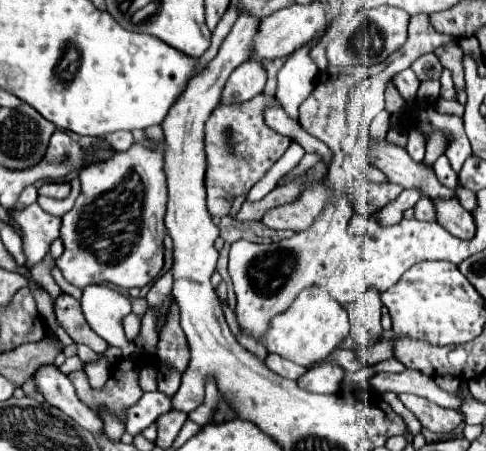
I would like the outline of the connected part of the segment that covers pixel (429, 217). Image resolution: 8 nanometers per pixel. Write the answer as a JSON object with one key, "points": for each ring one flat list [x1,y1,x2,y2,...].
{"points":[[421,197,419,201,417,201,417,205,415,205,415,217,419,219,419,221,437,221,437,211,435,211,435,207,433,207,433,203,425,197]]}

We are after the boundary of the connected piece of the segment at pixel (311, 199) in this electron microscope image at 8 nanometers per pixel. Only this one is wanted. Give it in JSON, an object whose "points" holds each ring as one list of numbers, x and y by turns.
{"points":[[317,181,307,187,307,191,299,197,299,201,267,211,263,217,263,225,271,229,303,231,315,221,315,217,323,211,327,201,329,201,327,185,325,181]]}

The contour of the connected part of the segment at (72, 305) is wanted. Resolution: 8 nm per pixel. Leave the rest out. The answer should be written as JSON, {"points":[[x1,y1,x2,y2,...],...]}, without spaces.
{"points":[[61,295,55,301,55,315,59,325,67,331,67,335,75,341,75,343,83,343,87,347,91,347,93,351,103,353,109,345,85,323,83,315,81,315,81,307,79,301,69,297,69,295]]}

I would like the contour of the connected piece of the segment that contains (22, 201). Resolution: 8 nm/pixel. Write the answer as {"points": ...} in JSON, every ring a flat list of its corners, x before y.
{"points":[[31,185,31,187,25,187,25,191,21,193,21,197,19,197,19,201,13,205,13,209,19,209,19,211,21,211,21,207,31,205,35,199,37,199,37,189,35,189,33,185]]}

